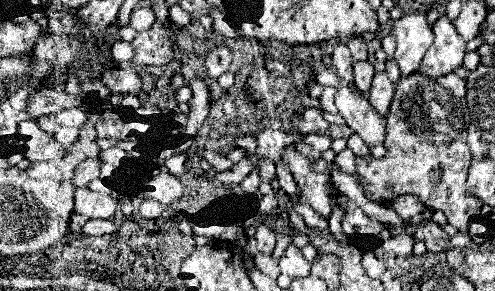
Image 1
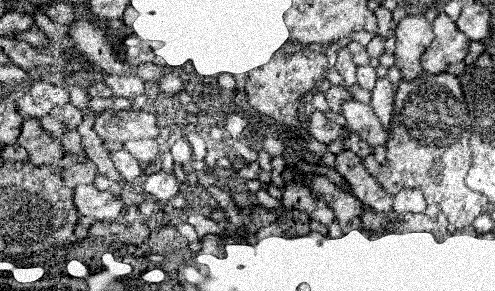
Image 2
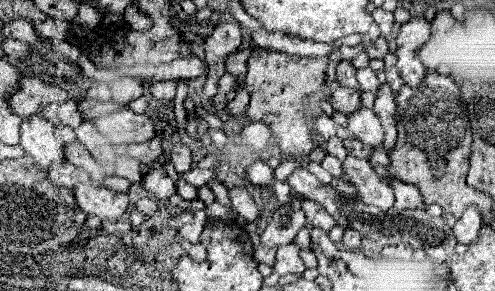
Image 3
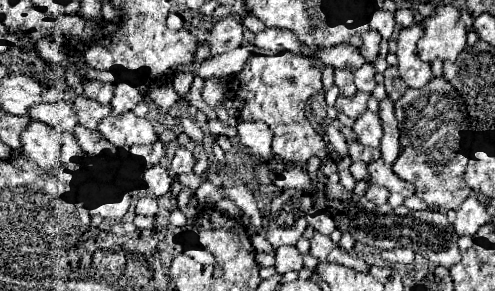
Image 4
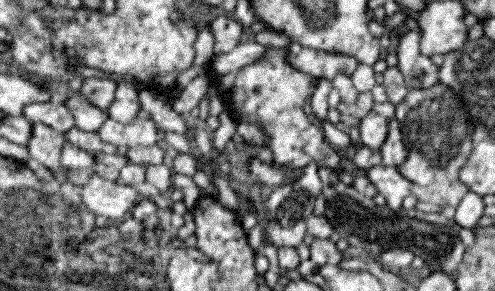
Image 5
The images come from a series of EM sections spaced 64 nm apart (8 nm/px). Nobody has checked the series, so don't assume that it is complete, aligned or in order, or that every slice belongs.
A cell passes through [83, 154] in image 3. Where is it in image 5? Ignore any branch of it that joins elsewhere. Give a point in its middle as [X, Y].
[109, 166]

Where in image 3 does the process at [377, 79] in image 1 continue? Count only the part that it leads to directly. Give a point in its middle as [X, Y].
[384, 106]

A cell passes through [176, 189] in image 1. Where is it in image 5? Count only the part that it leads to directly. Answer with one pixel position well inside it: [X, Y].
[159, 175]

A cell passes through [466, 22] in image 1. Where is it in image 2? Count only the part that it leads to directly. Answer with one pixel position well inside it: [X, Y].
[475, 23]

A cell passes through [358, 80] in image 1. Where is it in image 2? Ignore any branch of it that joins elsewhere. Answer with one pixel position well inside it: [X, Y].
[367, 75]

